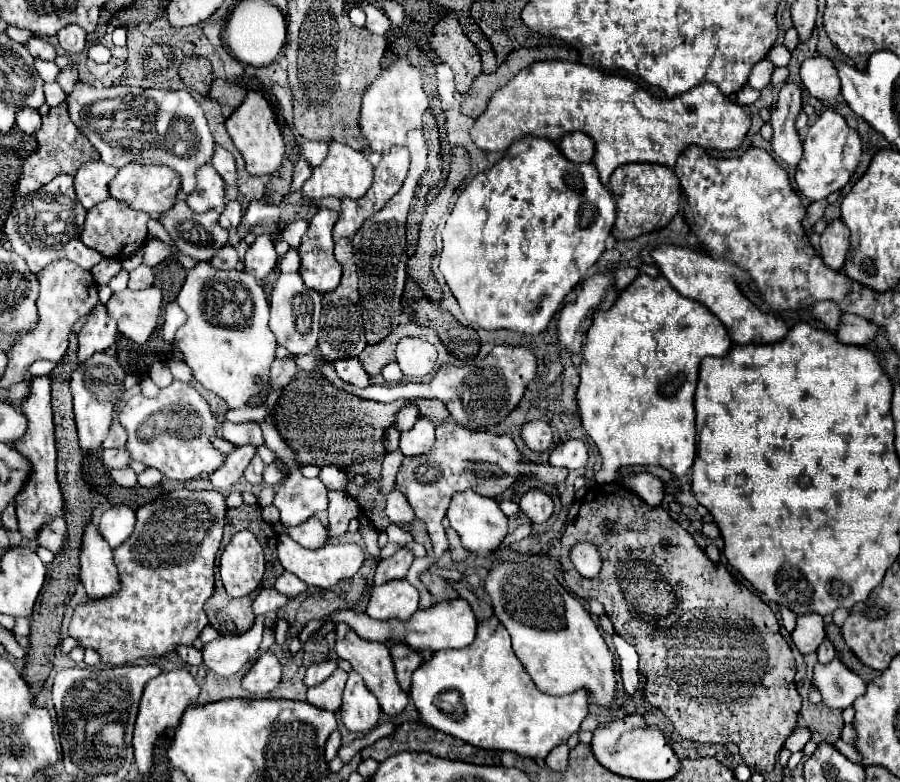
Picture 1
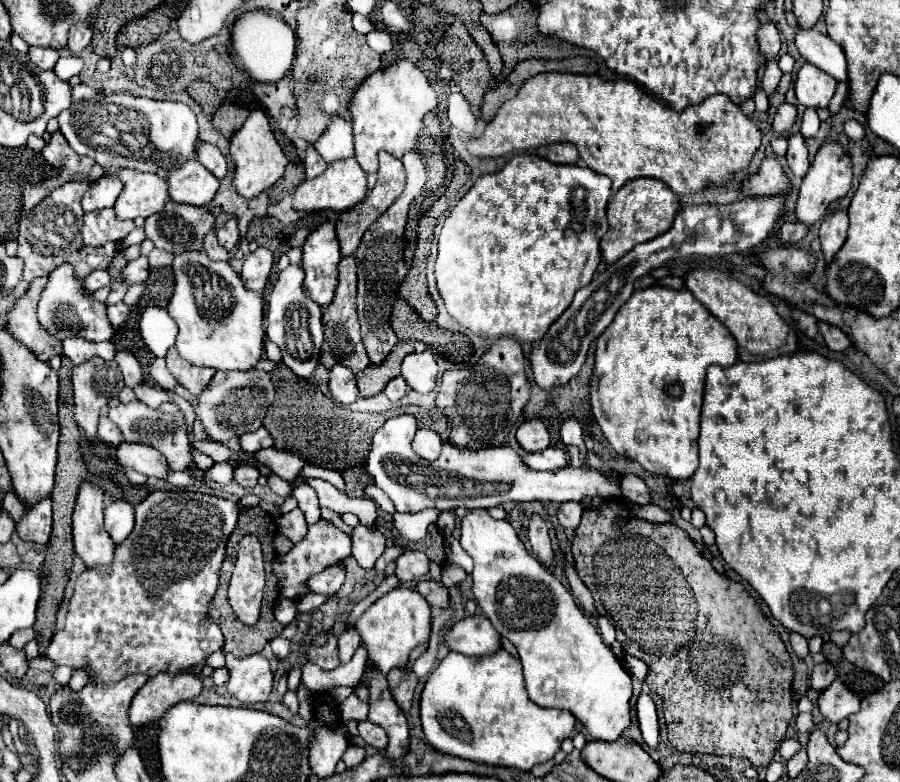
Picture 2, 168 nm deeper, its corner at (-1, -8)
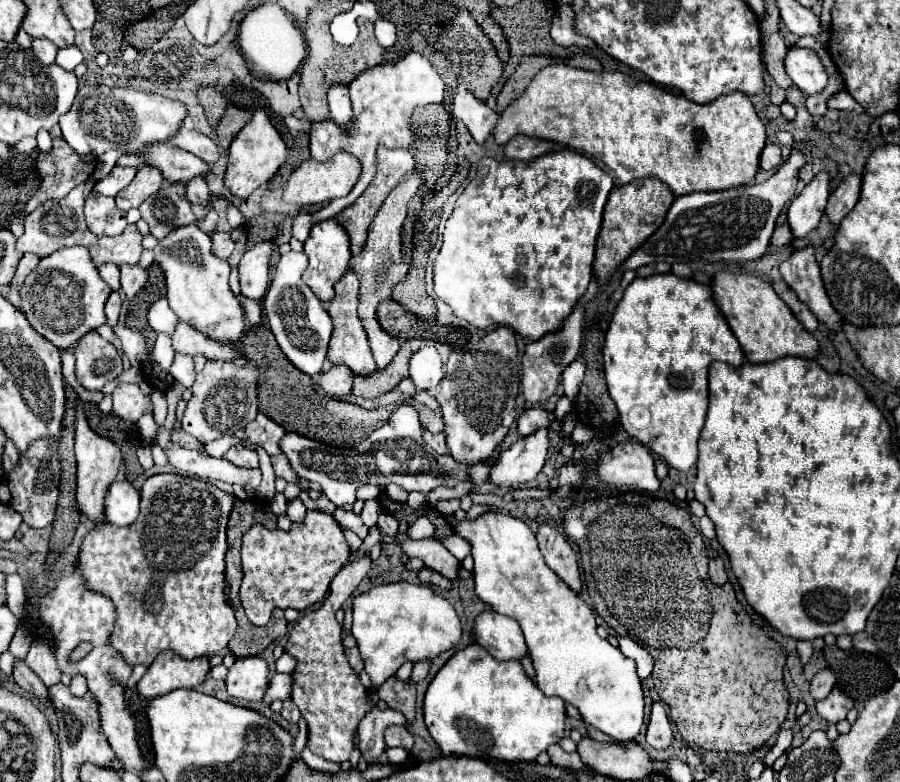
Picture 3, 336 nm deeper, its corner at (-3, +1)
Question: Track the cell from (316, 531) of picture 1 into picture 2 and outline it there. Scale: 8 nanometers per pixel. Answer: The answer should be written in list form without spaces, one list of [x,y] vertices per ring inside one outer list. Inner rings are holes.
[[[296,508],[296,510],[288,512],[288,514],[282,514],[280,520],[278,520],[278,530],[286,538],[290,538],[292,542],[300,542],[308,532],[306,520],[304,520],[304,514],[300,512],[300,508]]]

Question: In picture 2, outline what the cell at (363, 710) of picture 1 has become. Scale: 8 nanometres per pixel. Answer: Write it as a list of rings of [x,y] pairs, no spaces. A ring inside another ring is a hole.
[[[364,720],[358,724],[358,730],[360,730],[360,736],[364,738],[364,742],[368,746],[372,746],[376,750],[384,750],[388,746],[388,734],[380,726]]]

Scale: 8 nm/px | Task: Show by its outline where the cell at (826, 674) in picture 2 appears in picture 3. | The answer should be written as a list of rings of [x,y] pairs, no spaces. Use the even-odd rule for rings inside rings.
[[[828,667],[822,669],[822,671],[818,671],[818,673],[814,675],[814,679],[810,681],[810,693],[812,693],[812,697],[814,697],[816,701],[824,699],[824,697],[832,691],[834,683],[836,683],[836,677],[834,677],[834,673],[832,673]]]

